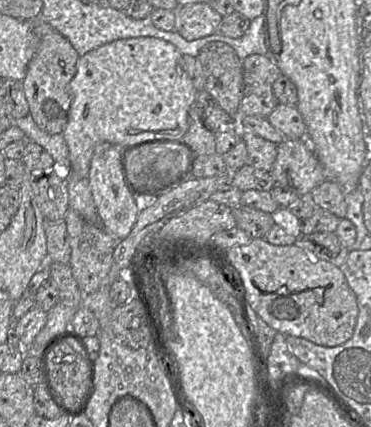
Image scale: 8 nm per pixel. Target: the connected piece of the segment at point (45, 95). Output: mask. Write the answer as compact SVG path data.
M34 20L38 47L30 60L23 79L23 88L29 105L29 114L44 132L62 134L71 107L70 82L76 74L79 55L71 43L44 20Z

